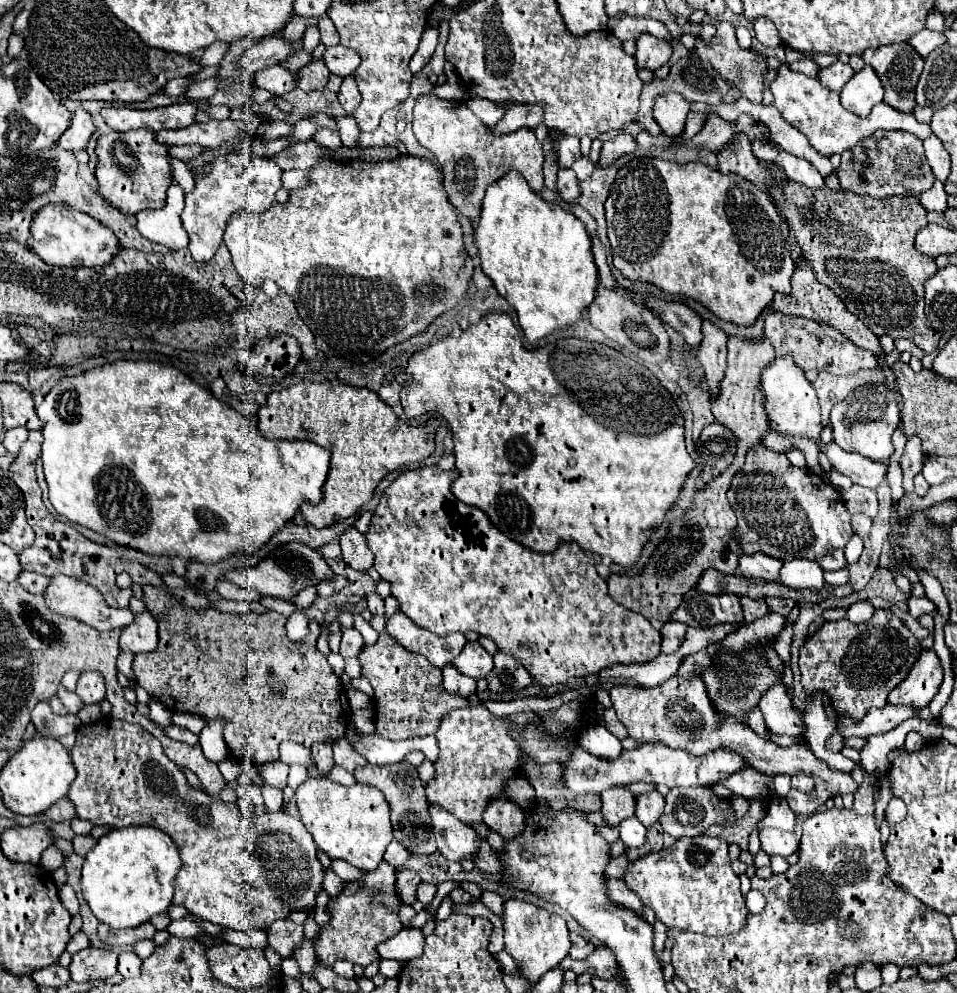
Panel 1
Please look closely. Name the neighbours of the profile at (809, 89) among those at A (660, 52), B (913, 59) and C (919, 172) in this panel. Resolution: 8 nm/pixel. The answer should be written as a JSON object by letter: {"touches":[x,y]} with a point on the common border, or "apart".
{"A":"apart","B":{"touches":[895,108]},"C":{"touches":[884,129]}}

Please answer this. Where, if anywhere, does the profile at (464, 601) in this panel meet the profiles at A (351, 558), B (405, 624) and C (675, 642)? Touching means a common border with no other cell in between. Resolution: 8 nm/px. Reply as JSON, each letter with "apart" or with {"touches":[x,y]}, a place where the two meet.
{"A":{"touches":[369,548]},"B":{"touches":[429,629]},"C":{"touches":[660,642]}}

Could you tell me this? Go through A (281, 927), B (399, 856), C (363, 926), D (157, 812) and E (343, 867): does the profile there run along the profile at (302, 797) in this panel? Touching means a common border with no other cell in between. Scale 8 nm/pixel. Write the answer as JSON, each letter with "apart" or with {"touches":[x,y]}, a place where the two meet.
{"A":"apart","B":{"touches":[386,848]},"C":{"touches":[375,868]},"D":{"touches":[309,833]},"E":{"touches":[349,863]}}

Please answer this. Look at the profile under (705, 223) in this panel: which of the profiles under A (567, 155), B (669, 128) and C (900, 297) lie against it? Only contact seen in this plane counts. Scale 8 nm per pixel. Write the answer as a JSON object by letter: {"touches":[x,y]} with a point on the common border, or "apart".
{"A":"apart","B":"apart","C":{"touches":[780,215]}}

